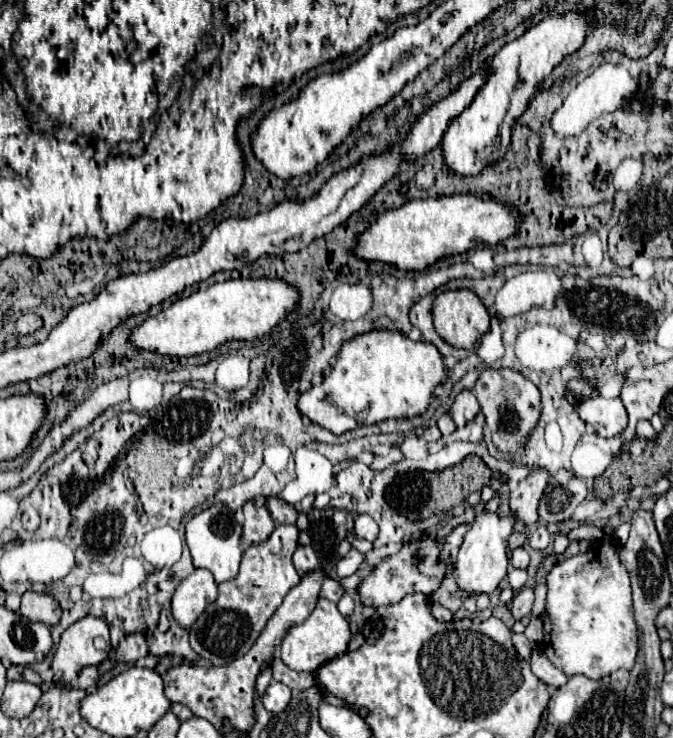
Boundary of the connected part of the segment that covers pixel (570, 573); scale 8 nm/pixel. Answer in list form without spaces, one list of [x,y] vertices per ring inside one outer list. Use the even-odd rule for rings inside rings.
[[[598,541],[586,553],[578,553],[554,565],[546,577],[546,605],[542,613],[546,641],[554,649],[556,667],[566,675],[586,675],[590,679],[602,679],[618,669],[632,669],[638,653],[638,627],[634,621],[630,577],[618,557],[616,541]]]

